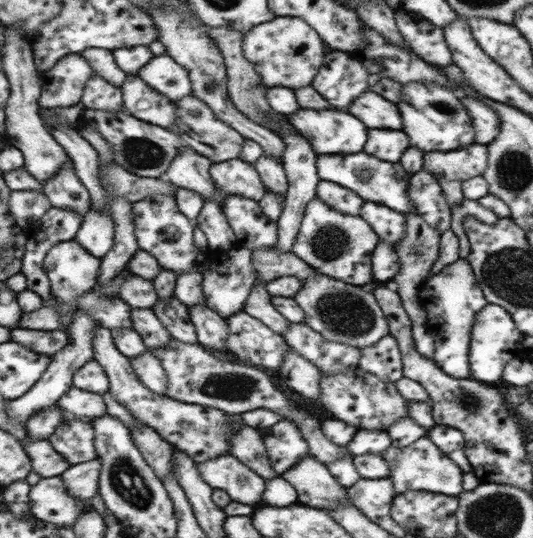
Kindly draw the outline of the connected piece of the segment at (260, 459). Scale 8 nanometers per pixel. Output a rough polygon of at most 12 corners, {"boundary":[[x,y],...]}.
{"boundary":[[256,428],[228,437],[229,453],[264,479],[272,470]]}

